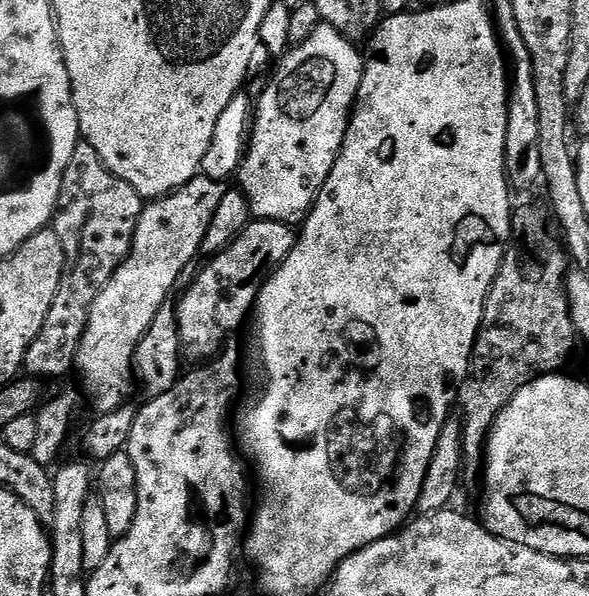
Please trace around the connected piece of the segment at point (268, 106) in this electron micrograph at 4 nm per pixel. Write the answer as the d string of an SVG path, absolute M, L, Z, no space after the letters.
M322 24L289 49L291 52L279 62L270 85L263 90L258 102L256 100L252 131L236 180L242 183L239 184L240 191L248 198L250 211L257 219L290 222L293 216L305 217L314 207L314 199L342 149L350 125L350 114L360 90L364 56L359 49L358 52L354 49L354 44L355 41L340 30L330 24Z

